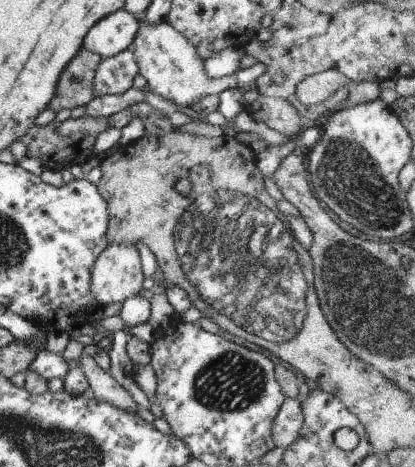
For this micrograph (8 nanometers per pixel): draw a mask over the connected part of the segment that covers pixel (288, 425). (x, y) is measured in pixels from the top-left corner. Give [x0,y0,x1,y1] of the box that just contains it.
[271,398,301,448]

